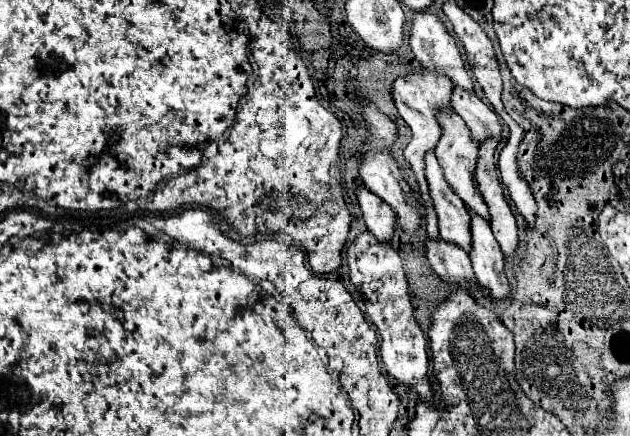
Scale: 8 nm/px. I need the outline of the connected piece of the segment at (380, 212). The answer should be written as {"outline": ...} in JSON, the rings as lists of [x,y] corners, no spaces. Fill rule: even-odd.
{"outline":[[[365,186],[357,188],[357,200],[367,224],[367,230],[379,240],[379,242],[391,242],[395,232],[395,214],[391,208],[379,200],[373,192],[369,192]]]}

